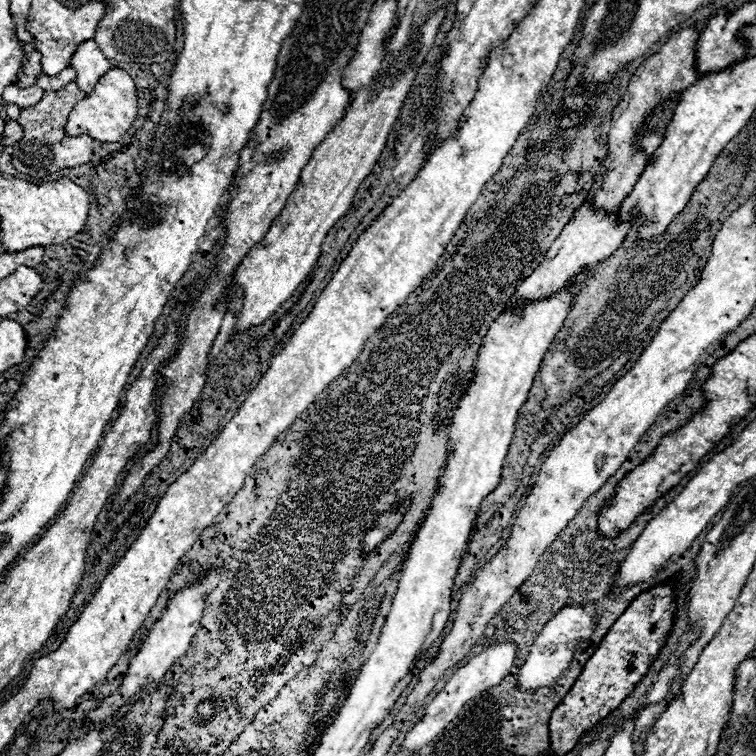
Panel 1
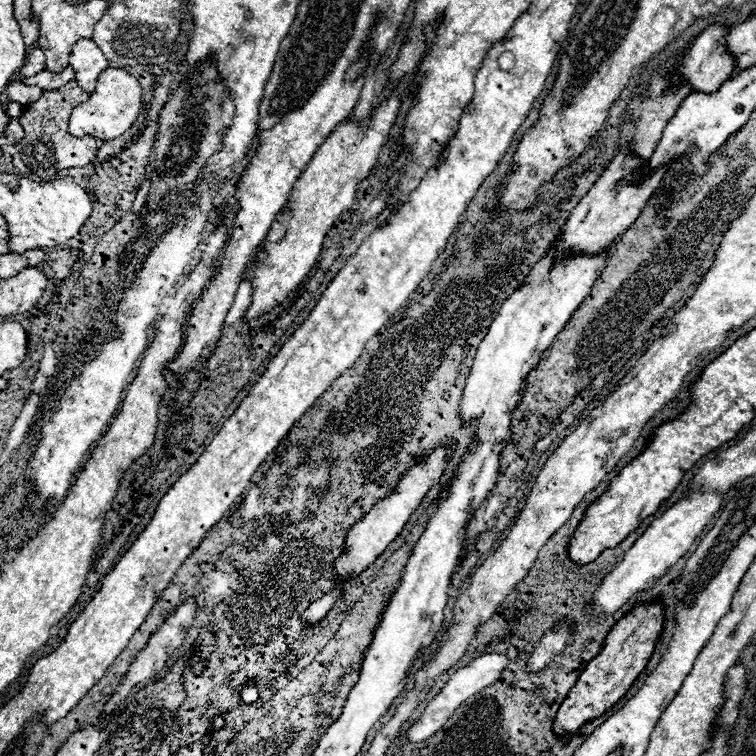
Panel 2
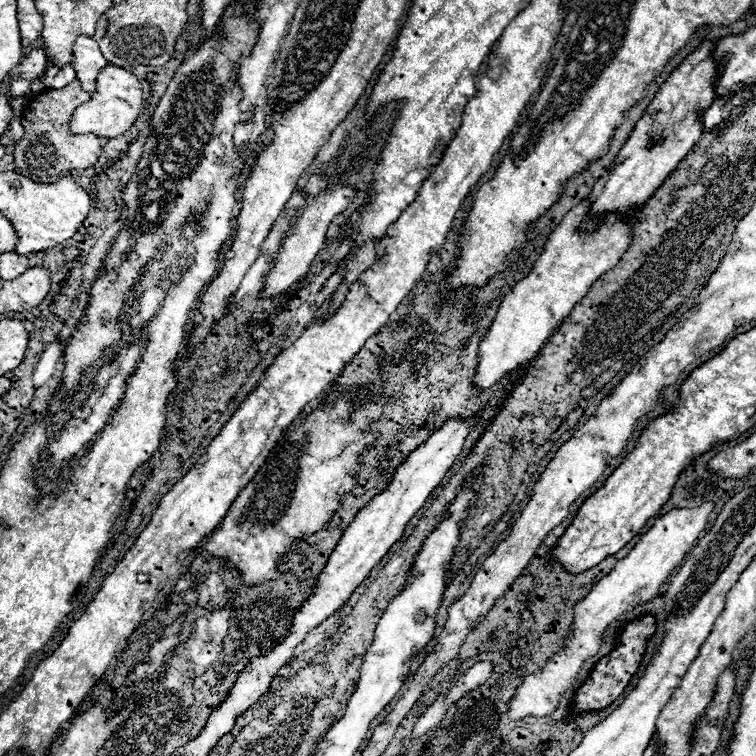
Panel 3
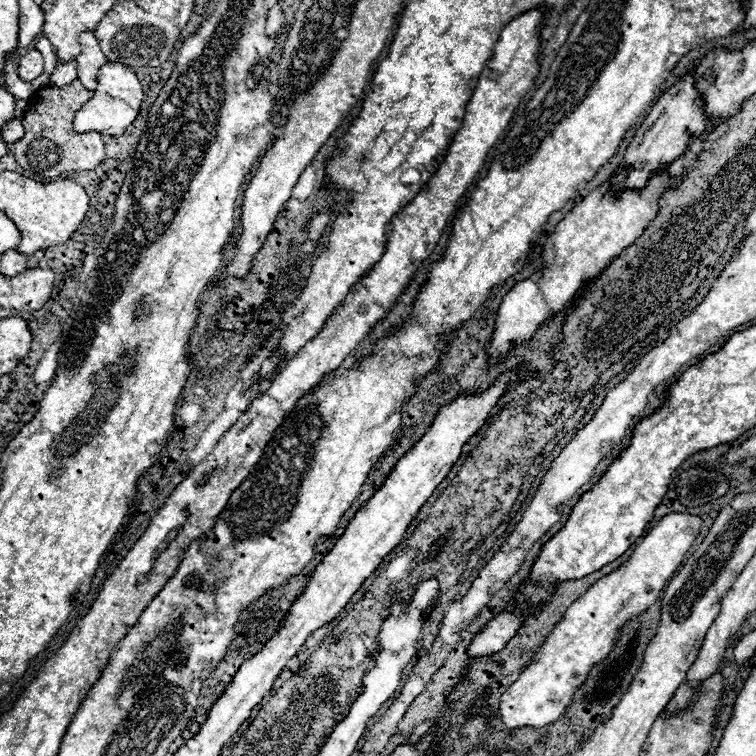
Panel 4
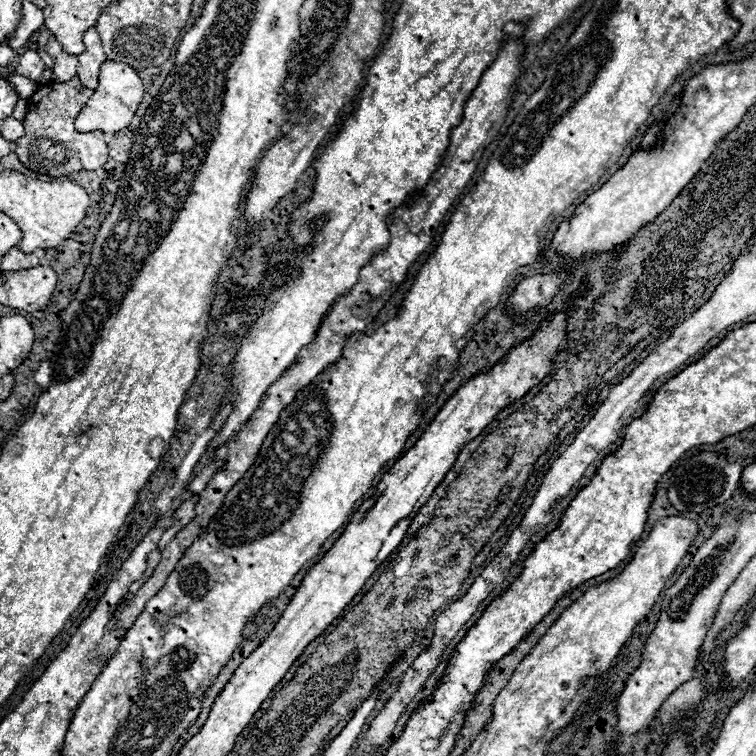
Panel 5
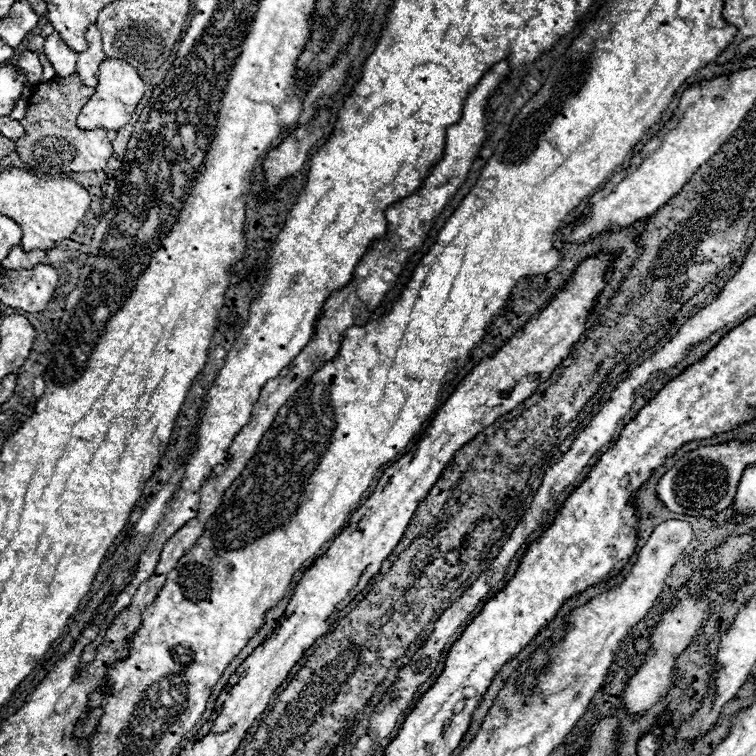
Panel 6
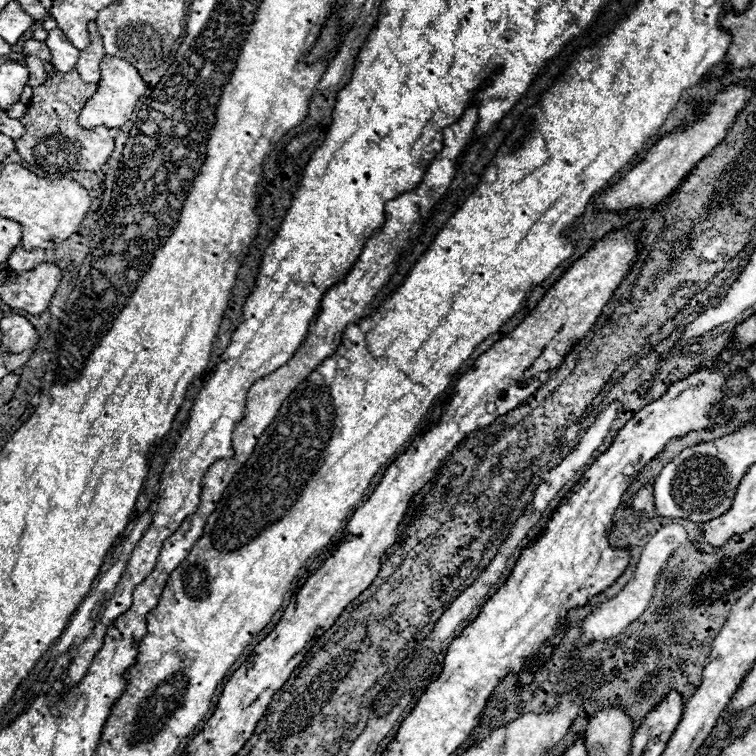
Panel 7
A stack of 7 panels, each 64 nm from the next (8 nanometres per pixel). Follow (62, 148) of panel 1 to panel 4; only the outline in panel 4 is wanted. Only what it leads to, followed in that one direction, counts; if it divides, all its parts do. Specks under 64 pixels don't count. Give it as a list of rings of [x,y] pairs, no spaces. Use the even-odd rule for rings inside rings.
[[[80,80],[70,82],[68,86],[44,86],[36,92],[36,96],[30,96],[26,112],[22,116],[22,126],[26,130],[24,138],[14,142],[14,156],[16,162],[36,174],[46,178],[58,178],[64,172],[72,170],[94,170],[104,160],[104,142],[100,134],[76,134],[72,130],[72,120],[76,116],[76,110],[84,102],[92,98],[92,92],[86,90]]]

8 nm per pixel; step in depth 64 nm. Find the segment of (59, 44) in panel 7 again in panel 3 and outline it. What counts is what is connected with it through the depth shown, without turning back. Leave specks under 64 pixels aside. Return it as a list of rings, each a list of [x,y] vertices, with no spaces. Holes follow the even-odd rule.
[[[70,64],[64,66],[64,68],[50,68],[48,74],[50,74],[50,76],[42,76],[44,88],[54,88],[54,90],[58,90],[58,88],[64,88],[68,82],[76,80],[76,72],[74,72],[74,68],[72,68]]]

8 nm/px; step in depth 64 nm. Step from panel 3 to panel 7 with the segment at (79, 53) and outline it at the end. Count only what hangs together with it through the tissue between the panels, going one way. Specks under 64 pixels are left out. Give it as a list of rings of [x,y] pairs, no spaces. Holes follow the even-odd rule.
[[[88,22],[88,38],[90,38],[90,46],[80,52],[80,58],[76,62],[76,70],[84,82],[98,84],[100,62],[106,54],[104,54],[104,46],[102,46],[102,36],[100,36],[94,22]]]

